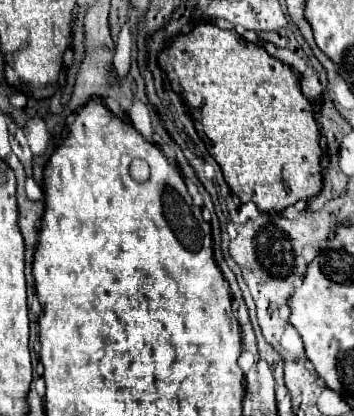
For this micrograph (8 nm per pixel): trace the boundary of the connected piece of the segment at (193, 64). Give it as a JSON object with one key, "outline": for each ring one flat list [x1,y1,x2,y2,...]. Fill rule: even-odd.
{"outline":[[200,23,190,35,180,35,158,55,158,63,166,71,172,89,186,101,198,135,222,167,226,183,242,203,252,201,260,211,282,211,322,191,320,127,312,103,304,97,298,77,286,63,270,57,264,47,246,43,236,31,224,31,210,23],[190,91,198,95,194,103,186,99]]}

